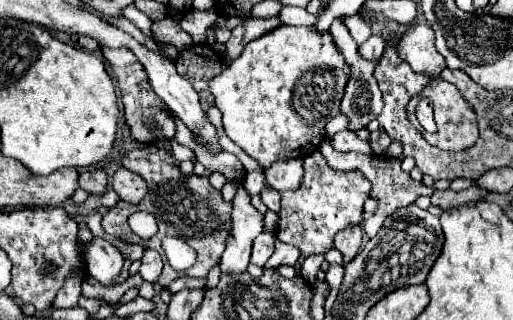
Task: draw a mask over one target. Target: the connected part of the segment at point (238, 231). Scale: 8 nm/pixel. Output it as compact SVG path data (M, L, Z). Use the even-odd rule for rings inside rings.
M242 186L232 204L232 230L218 264L222 274L242 274L248 270L252 240L264 230L264 216L250 204L250 196Z

